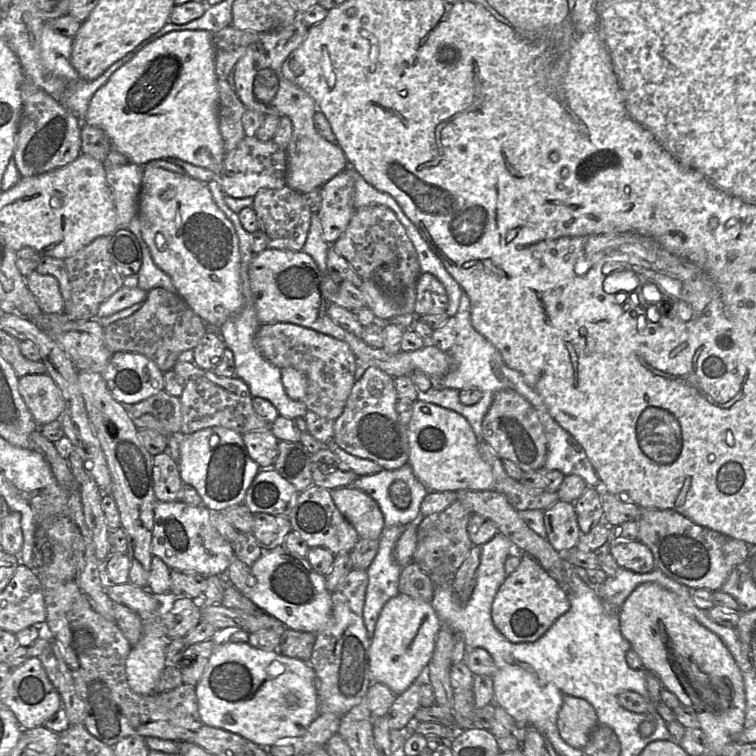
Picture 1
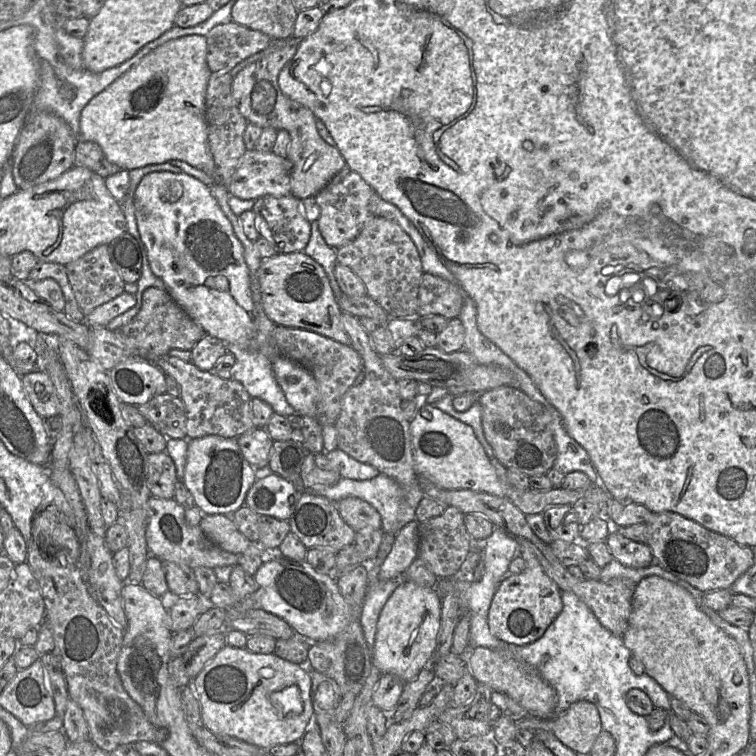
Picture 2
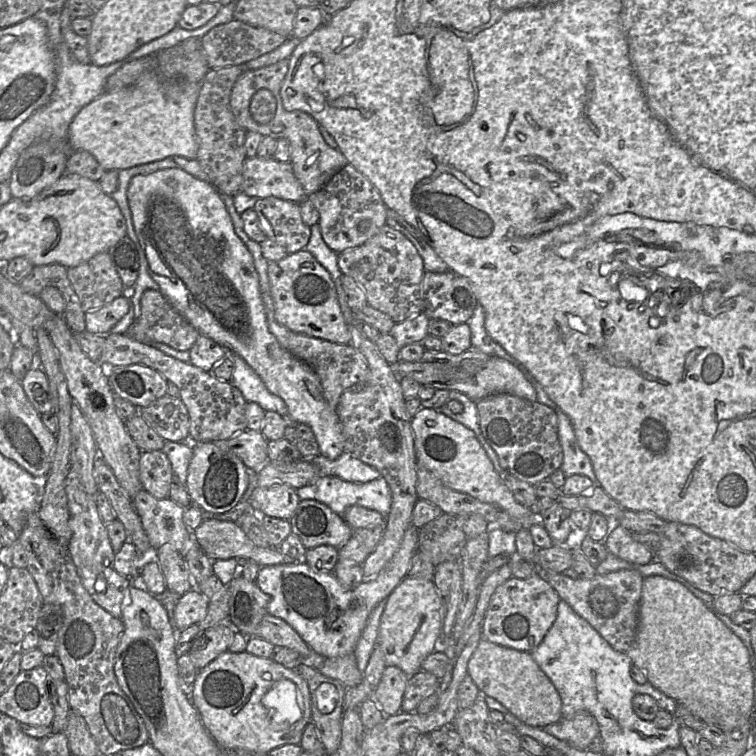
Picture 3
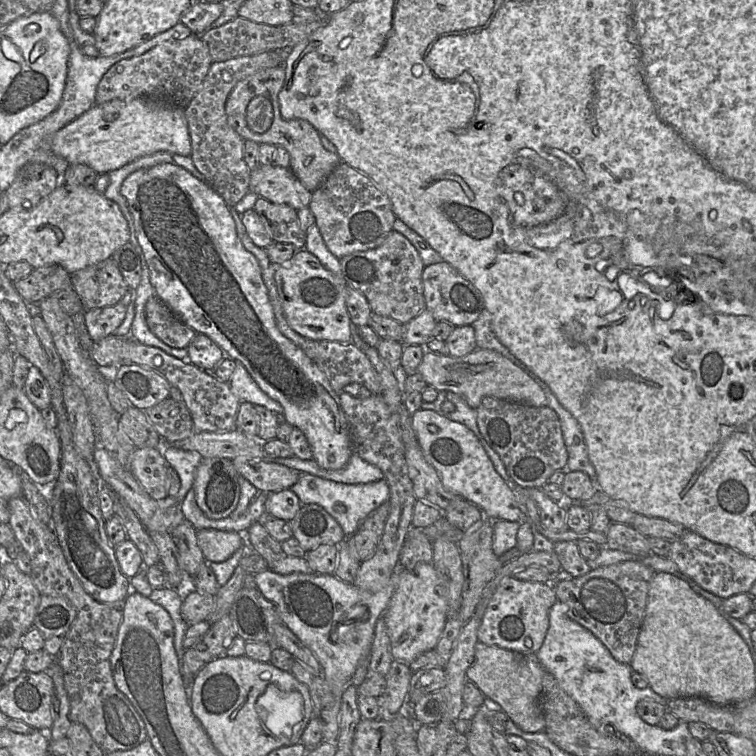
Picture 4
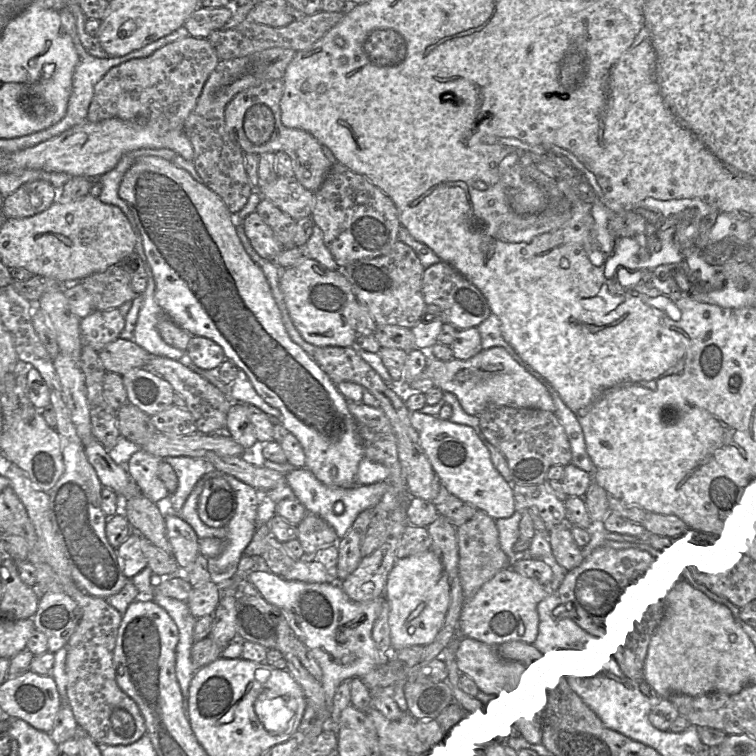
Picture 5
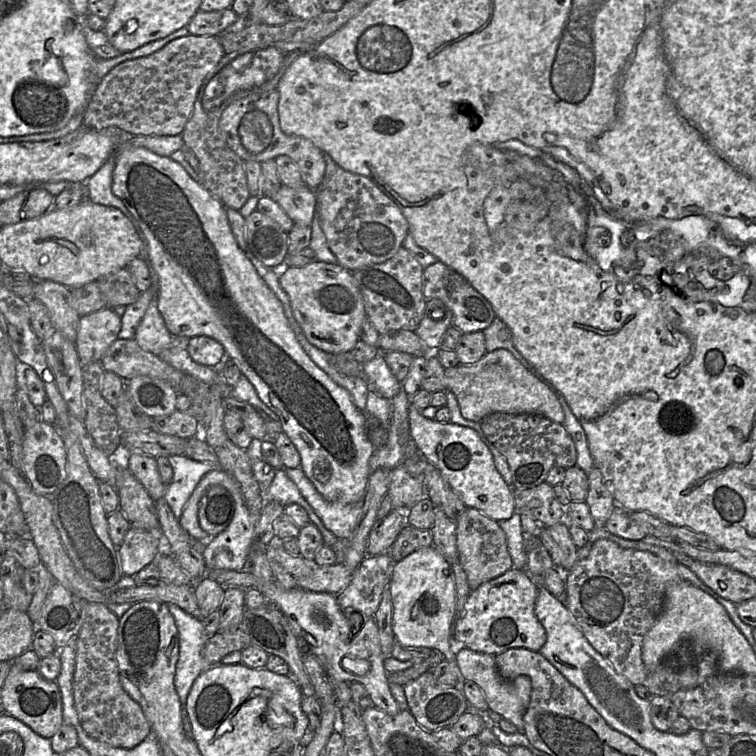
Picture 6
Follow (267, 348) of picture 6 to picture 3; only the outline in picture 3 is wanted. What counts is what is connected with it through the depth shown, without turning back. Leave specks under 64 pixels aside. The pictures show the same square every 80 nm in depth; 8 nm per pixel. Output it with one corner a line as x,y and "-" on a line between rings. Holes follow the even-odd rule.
177,167
134,176
128,185
127,199
139,239
140,259
143,254
147,271
159,285
160,292
200,335
222,345
229,355
240,356
259,375
267,389
283,399
288,415
298,424
306,424
312,429
320,455
330,460
338,458
345,449
337,411
326,402
314,369
282,347
269,331
253,256
235,233
221,193
210,182
199,180

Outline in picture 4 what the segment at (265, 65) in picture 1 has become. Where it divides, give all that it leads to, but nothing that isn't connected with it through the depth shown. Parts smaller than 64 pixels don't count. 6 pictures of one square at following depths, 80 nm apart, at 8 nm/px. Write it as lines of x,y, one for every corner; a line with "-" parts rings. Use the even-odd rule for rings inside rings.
279,65
273,68
262,69
239,81
229,94
225,112
228,124
244,139
258,144
271,144
285,148
290,155
290,169
304,187
313,192
341,163
337,153
327,151
321,143
320,133
306,120
285,120
280,114
278,95
285,81
285,67

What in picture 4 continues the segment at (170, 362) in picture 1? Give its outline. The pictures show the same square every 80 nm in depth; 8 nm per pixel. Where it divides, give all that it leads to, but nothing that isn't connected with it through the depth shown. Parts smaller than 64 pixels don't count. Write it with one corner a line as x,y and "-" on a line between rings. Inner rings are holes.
157,296
147,301
145,318
150,331
172,348
187,348
197,334

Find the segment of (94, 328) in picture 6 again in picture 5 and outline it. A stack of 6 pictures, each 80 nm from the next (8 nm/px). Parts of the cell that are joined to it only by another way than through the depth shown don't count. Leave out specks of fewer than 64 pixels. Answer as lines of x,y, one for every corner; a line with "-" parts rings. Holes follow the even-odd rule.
119,308
94,310
80,320
82,345
88,345
100,352
109,343
120,338
124,326
125,317

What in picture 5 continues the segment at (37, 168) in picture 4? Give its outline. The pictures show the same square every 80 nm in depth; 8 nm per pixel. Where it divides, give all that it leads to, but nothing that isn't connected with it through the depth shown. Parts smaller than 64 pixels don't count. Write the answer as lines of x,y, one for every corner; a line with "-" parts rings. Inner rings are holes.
44,180
25,183
3,199
1,212
7,219
34,216
57,201
58,191

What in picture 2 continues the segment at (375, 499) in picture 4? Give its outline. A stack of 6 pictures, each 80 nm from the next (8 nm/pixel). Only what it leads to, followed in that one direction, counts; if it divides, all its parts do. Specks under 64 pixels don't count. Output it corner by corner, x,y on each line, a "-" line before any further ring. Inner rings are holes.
384,473
367,480
354,480
341,478
332,485
315,485
306,489
313,494
324,496
334,503
346,497
358,497
370,503
380,514
382,530
384,533
397,534
406,524
416,520
416,509
425,494
419,483
413,483
410,488
404,490
399,484

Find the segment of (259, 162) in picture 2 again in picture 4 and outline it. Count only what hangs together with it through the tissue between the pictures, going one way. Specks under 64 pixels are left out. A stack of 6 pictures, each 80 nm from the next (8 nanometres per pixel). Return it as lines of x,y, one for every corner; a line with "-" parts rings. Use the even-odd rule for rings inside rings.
275,164
260,165
252,170
249,189
261,198
288,205
296,211
308,207
312,196
290,168

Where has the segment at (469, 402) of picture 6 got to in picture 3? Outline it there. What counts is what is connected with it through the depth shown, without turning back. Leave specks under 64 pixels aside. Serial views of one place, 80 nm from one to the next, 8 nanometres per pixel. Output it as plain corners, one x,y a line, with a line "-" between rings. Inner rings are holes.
474,349
459,355
452,355
443,350
426,350
419,361
406,362
399,359
390,365
399,379
408,377
420,383
422,387
457,391
475,402
495,393
507,393
533,402
537,400
535,387
520,369
503,358

